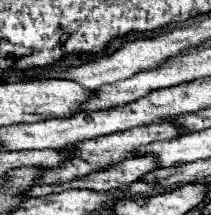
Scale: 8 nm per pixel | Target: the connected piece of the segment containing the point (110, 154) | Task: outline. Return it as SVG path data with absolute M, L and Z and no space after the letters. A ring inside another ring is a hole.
M157 122L157 124L147 124L147 126L137 126L133 130L127 132L119 132L119 134L111 134L111 136L103 136L103 138L93 138L91 142L79 142L79 146L75 146L79 150L79 158L71 158L71 162L63 162L63 166L57 166L55 170L43 170L41 176L37 178L39 184L55 184L55 182L71 182L77 176L85 176L89 172L95 170L103 170L111 164L117 164L129 156L133 156L133 152L143 146L143 144L151 144L155 140L171 140L175 136L179 136L179 128L175 128L169 122Z

